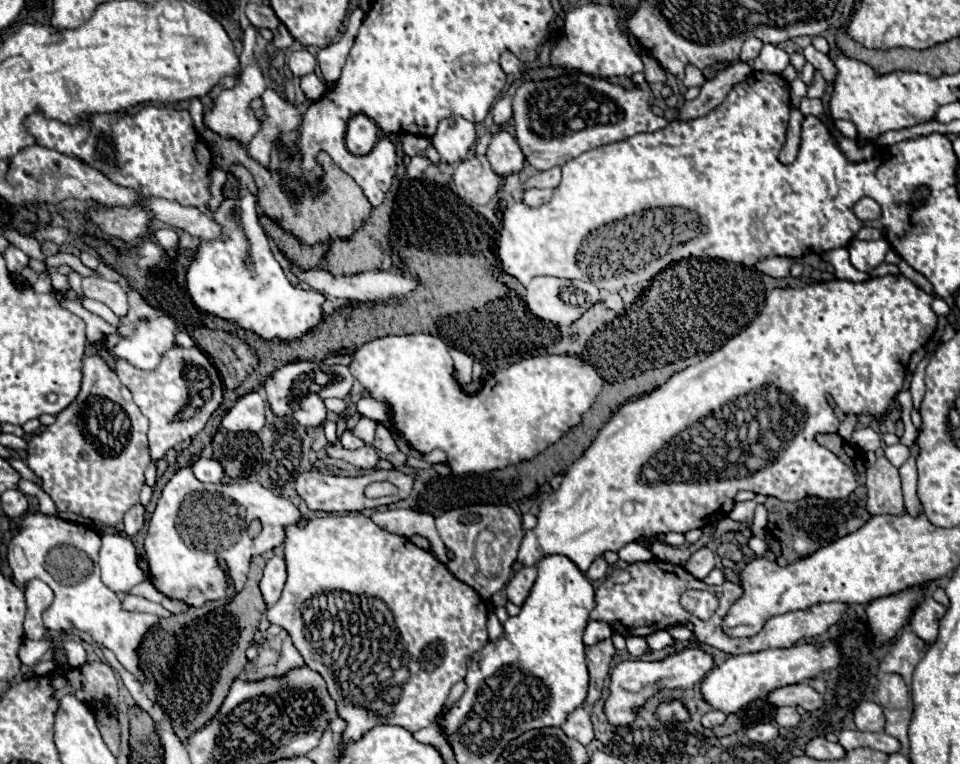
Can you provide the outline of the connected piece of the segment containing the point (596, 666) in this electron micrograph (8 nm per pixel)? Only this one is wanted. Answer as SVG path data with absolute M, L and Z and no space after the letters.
M603 640L603 642L597 642L595 646L587 646L585 654L587 654L589 676L591 676L589 694L587 694L585 704L593 706L601 698L603 682L605 682L605 676L609 674L609 666L611 666L611 660L615 656L615 648L613 648L611 640Z

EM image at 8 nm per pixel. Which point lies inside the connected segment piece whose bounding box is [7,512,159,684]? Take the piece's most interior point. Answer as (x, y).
(64, 555)

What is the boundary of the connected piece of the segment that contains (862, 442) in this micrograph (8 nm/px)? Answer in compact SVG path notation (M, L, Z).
M855 428L853 434L851 434L851 440L849 440L853 446L859 446L861 450L865 452L873 452L881 446L881 438L877 432L873 432L871 428Z

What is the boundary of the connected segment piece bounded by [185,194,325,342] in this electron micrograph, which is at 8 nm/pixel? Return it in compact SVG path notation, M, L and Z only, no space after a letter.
M247 194L245 198L235 200L225 198L213 214L213 220L221 226L221 232L227 238L225 242L201 242L185 276L187 292L201 312L223 318L267 342L293 342L321 324L325 296L315 290L303 292L291 286L257 222L255 196Z

